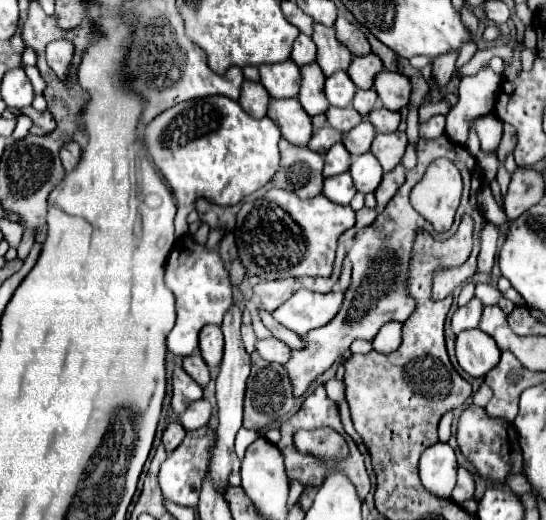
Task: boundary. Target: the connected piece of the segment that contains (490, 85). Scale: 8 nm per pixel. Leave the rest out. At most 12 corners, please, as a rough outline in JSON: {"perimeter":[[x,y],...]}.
{"perimeter":[[486,68],[460,82],[446,136],[464,146],[470,120],[490,114],[502,76]]}

